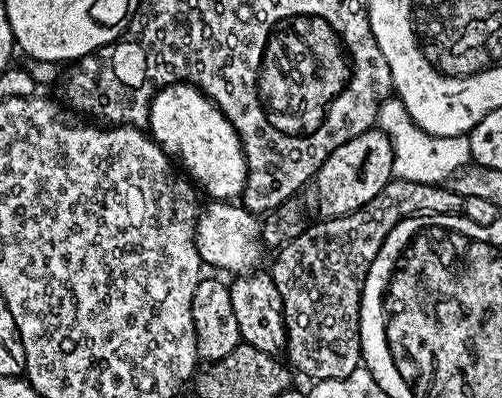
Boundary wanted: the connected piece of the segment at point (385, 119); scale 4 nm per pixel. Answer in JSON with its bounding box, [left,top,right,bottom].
[376,99,471,185]

